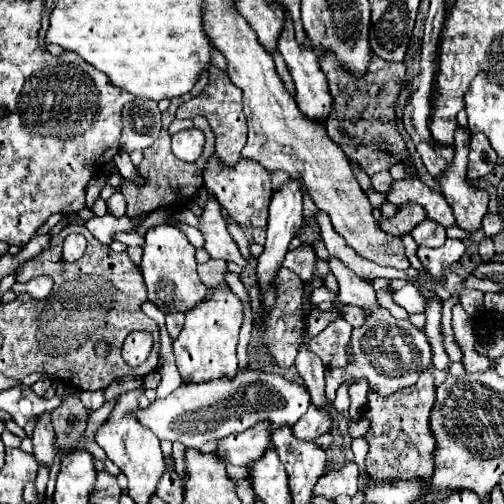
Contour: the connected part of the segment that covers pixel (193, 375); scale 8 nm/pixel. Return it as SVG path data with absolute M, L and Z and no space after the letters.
M209 260L197 266L197 274L203 284L213 290L213 298L209 302L197 304L193 310L185 314L185 326L177 340L173 340L173 354L177 370L183 382L201 382L201 380L233 380L239 372L237 368L237 336L243 322L243 306L239 298L231 292L225 282L227 264L225 260Z

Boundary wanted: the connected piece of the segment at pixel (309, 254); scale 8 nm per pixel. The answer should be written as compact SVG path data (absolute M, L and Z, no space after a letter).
M301 244L299 248L295 248L293 252L287 252L287 256L283 258L283 266L293 270L301 280L309 280L313 278L313 270L315 270L315 252L313 246L305 246Z

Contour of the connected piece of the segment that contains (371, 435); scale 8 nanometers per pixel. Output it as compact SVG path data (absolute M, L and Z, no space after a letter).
M421 372L413 386L407 386L395 396L379 396L377 392L367 392L367 402L363 406L363 416L369 420L369 430L363 436L369 444L365 458L367 474L377 480L421 480L431 484L433 476L433 452L435 436L429 426L431 408L435 404L435 384L433 374Z

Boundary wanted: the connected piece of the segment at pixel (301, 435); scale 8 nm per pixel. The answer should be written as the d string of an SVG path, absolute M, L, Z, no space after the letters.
M311 406L307 410L307 414L303 416L303 420L299 420L293 426L293 436L299 440L315 440L317 436L321 436L323 432L331 430L331 420L327 416L327 412L317 410L315 406Z

